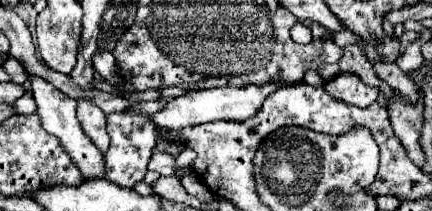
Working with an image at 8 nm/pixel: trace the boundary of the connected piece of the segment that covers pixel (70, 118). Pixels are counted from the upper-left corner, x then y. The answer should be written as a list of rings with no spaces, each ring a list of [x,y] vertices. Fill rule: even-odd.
[[[32,78],[32,96],[36,100],[36,114],[40,116],[40,122],[42,122],[42,128],[48,132],[48,134],[54,134],[62,148],[68,152],[68,156],[72,158],[72,162],[80,168],[82,172],[82,178],[84,180],[96,180],[96,178],[102,178],[104,176],[104,156],[102,152],[92,144],[92,140],[84,134],[78,118],[76,118],[76,100],[68,98],[66,94],[62,94],[60,90],[56,90],[52,84],[48,84],[46,80],[40,80],[40,78]]]

